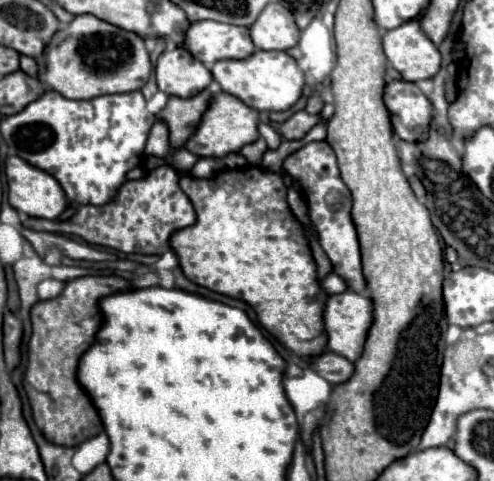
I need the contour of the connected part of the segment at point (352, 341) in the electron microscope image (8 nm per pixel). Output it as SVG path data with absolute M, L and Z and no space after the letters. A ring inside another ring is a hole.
M344 291L330 295L324 307L324 327L326 327L326 349L356 361L364 347L368 327L372 323L372 303L366 295L356 295L354 291Z

